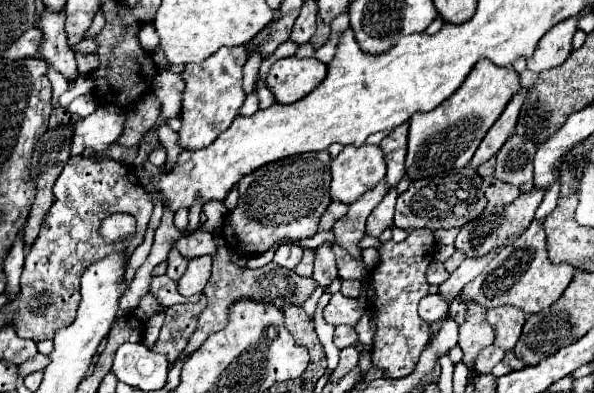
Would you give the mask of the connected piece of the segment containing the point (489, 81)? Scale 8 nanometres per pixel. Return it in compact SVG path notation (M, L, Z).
M480 59L472 69L472 75L464 79L460 91L446 99L440 107L428 113L416 113L410 117L408 133L408 155L406 155L406 173L412 179L436 175L446 169L466 167L480 145L480 139L488 133L488 127L498 119L504 105L516 91L520 91L520 75L510 67L496 67L488 59Z

